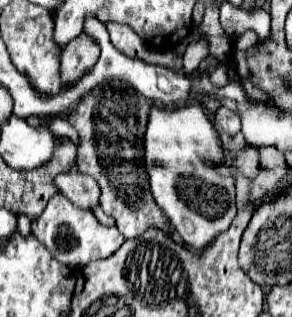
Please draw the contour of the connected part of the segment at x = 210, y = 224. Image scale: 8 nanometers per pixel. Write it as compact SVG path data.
M199 104L179 110L151 110L145 132L145 166L151 192L183 242L195 250L209 246L217 234L231 226L237 214L235 180L215 170L223 162L219 136Z

